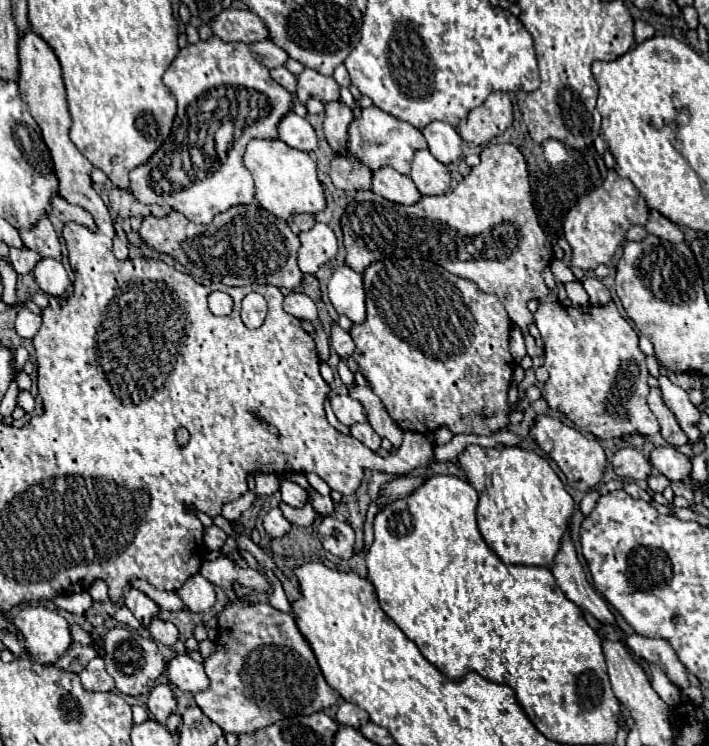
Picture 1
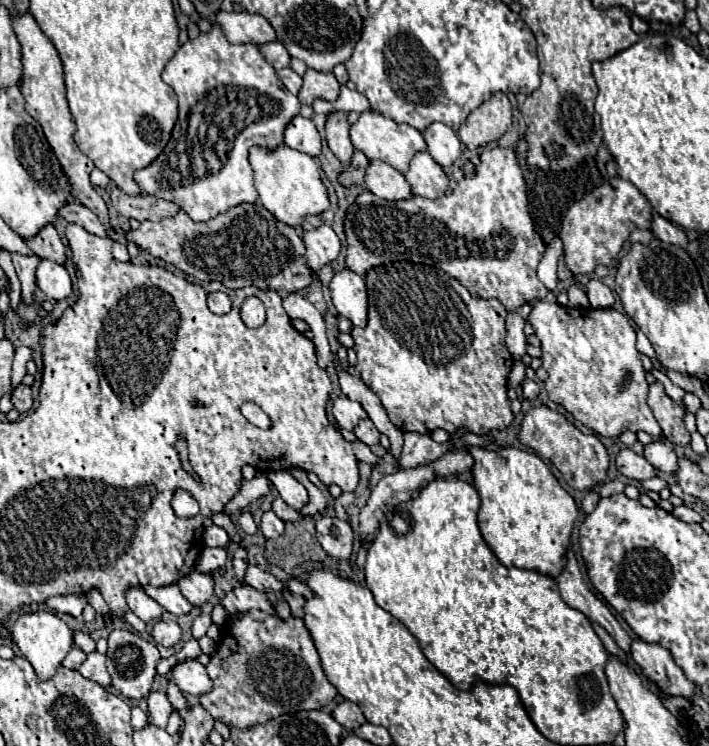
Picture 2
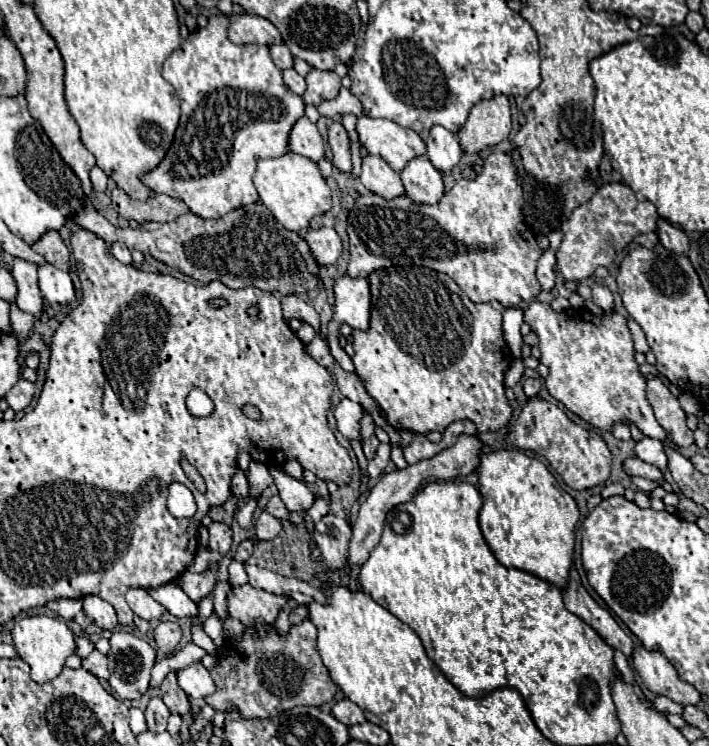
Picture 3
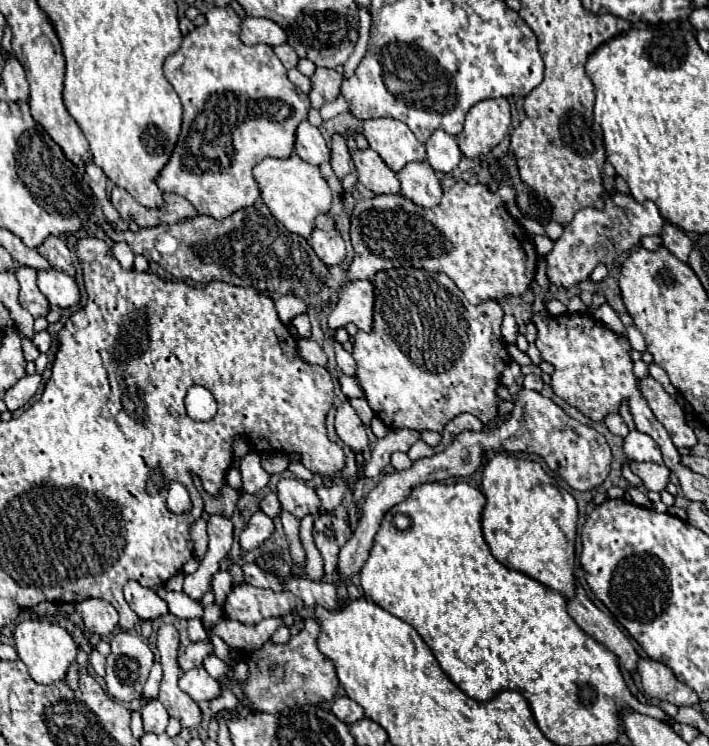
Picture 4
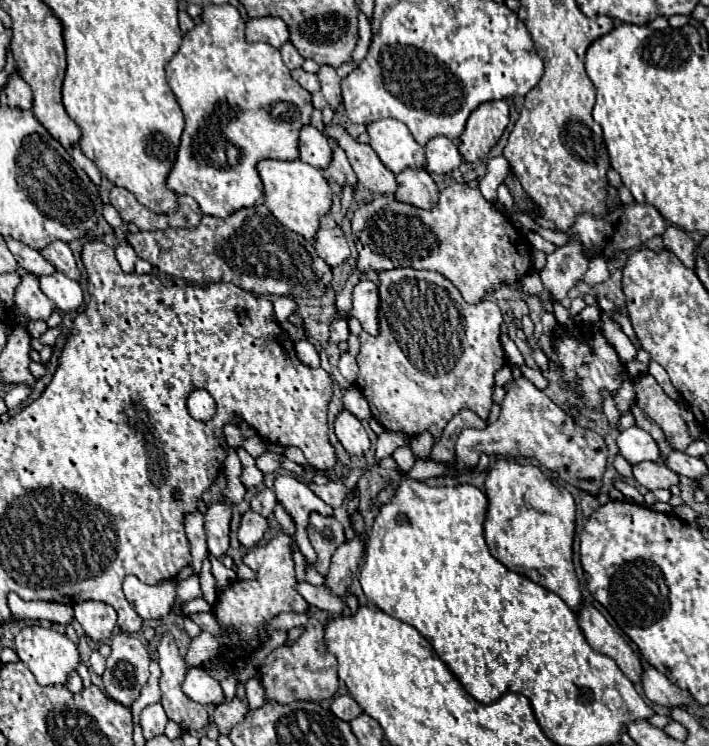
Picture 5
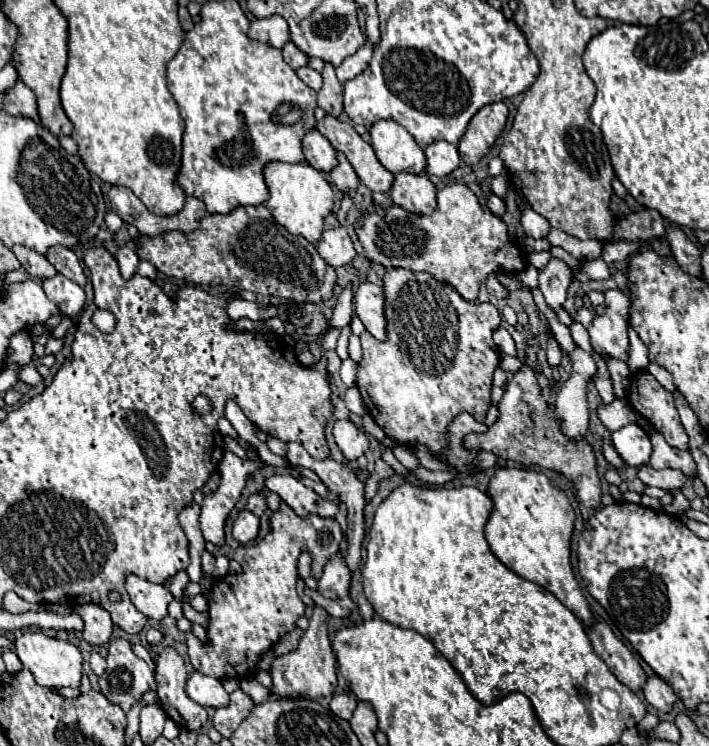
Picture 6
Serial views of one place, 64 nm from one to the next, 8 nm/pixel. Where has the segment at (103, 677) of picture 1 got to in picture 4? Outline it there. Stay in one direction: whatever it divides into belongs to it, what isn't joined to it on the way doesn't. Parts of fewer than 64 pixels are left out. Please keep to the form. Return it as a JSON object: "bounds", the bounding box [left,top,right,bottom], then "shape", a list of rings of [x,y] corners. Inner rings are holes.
{"bounds":[90,648,106,676],"shape":[[[96,648],[90,654],[90,666],[98,676],[106,676],[106,656],[102,656]]]}

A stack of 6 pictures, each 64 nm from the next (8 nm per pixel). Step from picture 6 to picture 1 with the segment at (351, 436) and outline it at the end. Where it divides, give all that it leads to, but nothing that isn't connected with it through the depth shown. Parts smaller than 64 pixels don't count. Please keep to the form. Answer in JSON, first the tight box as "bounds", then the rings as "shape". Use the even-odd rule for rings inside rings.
{"bounds":[330,394,366,426],"shape":[[[338,394],[338,396],[332,396],[330,398],[330,404],[332,404],[332,410],[336,414],[336,418],[346,424],[346,426],[352,426],[356,422],[366,422],[366,410],[364,406],[350,398],[348,394]]]}

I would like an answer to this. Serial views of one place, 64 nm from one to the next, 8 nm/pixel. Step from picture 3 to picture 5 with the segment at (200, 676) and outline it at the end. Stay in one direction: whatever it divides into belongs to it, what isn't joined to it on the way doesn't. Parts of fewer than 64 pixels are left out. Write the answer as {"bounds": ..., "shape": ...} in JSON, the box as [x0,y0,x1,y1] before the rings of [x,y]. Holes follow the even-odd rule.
{"bounds":[182,668,224,704],"shape":[[[190,668],[182,682],[182,692],[200,704],[222,704],[224,694],[220,684],[206,674],[204,668]]]}

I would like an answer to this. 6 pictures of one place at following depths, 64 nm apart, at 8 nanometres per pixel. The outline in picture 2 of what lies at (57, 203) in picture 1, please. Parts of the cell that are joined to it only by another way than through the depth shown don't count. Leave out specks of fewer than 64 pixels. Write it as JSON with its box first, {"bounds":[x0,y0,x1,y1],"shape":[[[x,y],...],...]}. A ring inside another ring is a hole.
{"bounds":[58,202,108,236],"shape":[[[68,202],[68,204],[60,206],[58,208],[58,216],[64,218],[66,222],[80,224],[82,228],[86,228],[88,232],[92,232],[96,236],[108,236],[108,230],[100,224],[100,220],[94,216],[94,212],[88,210],[88,208],[84,208],[78,202]]]}

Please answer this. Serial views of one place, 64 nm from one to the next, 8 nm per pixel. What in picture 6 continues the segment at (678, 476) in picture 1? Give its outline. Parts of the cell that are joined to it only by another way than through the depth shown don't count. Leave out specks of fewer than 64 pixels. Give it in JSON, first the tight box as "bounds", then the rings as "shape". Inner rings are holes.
{"bounds":[612,424,652,466],"shape":[[[628,424],[628,428],[616,430],[612,434],[612,444],[628,466],[646,464],[652,456],[650,438],[638,424]]]}

